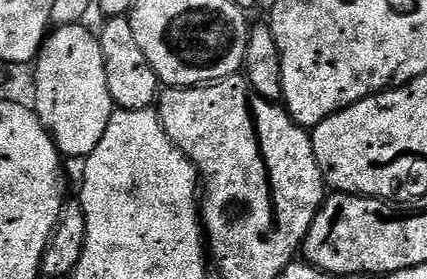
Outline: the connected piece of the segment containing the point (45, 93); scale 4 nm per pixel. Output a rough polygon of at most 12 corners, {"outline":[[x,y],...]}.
{"outline":[[86,24],[42,43],[32,109],[85,160],[116,109]]}

